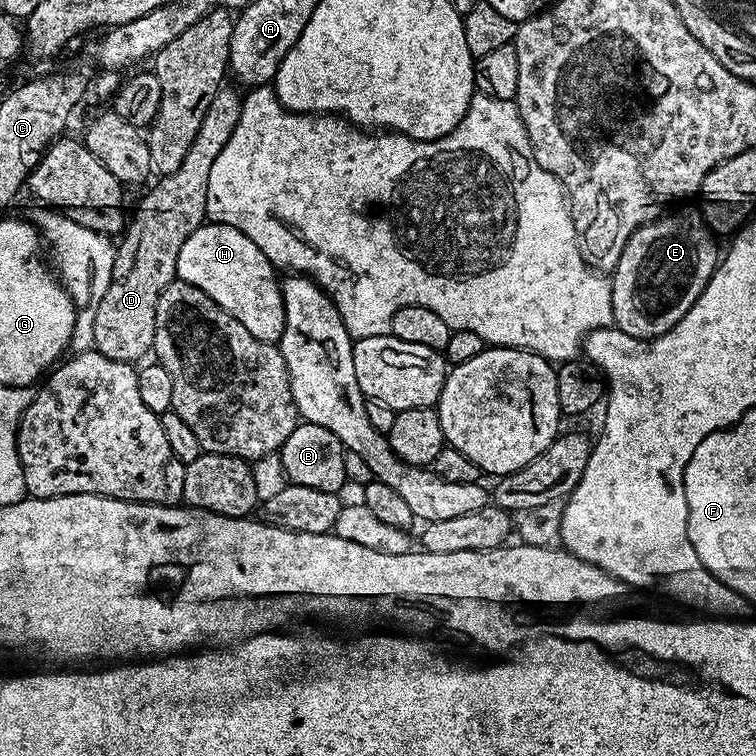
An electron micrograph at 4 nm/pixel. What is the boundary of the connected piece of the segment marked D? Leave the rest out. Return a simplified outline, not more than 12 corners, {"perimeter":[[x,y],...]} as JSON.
{"perimeter":[[221,86],[182,166],[141,198],[115,245],[92,339],[153,351],[158,298],[205,223],[210,170],[242,96]]}

